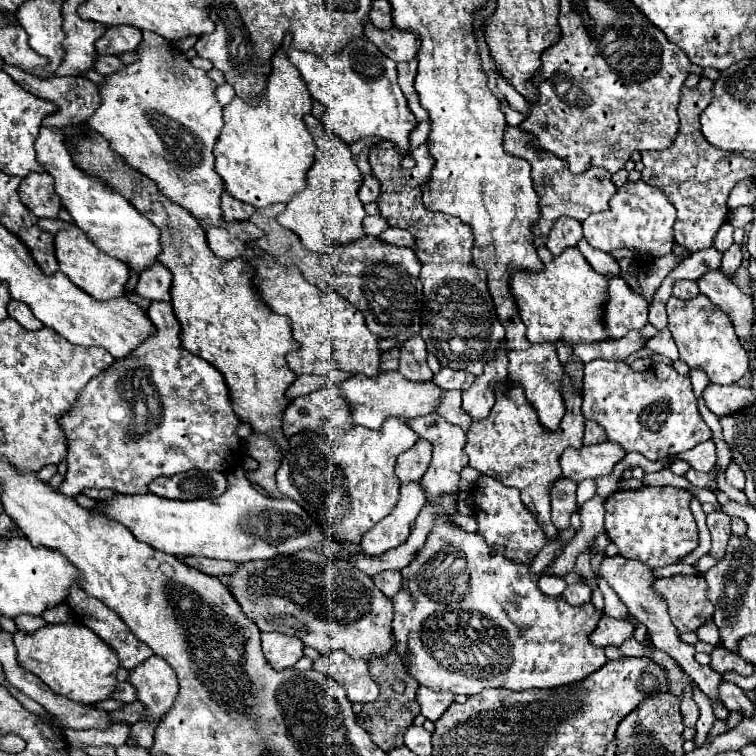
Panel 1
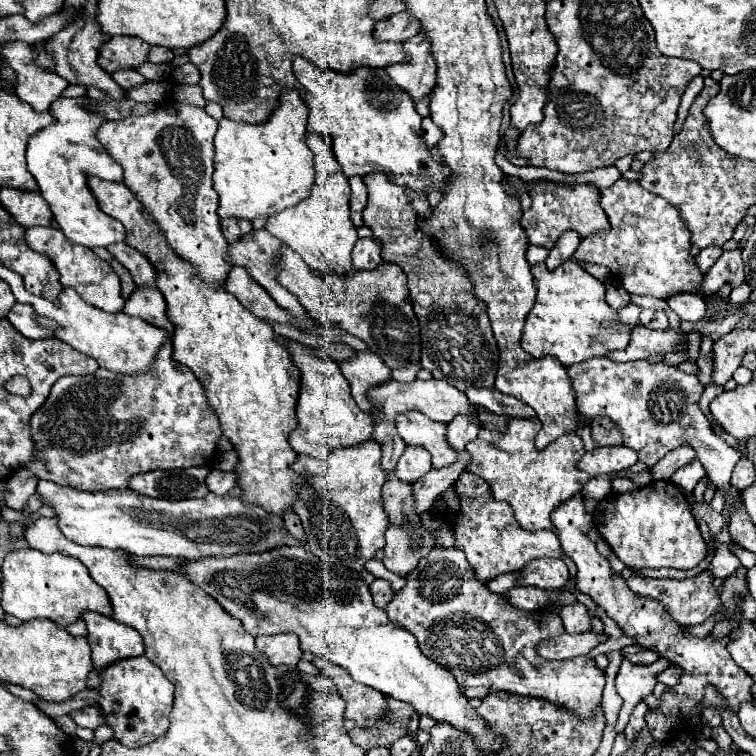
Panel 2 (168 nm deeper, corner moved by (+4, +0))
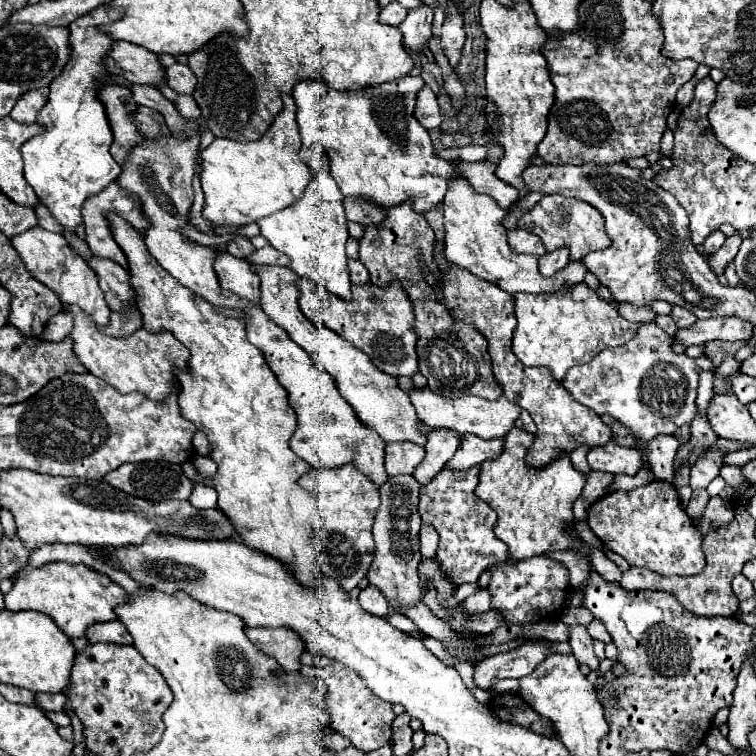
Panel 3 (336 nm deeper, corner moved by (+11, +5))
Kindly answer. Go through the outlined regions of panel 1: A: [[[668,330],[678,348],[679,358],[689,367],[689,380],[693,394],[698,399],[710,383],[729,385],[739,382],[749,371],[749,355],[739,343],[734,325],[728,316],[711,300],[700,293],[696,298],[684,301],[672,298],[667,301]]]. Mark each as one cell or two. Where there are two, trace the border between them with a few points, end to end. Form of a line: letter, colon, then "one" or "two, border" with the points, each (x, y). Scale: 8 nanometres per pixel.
A: two, border (690, 369), (692, 367), (701, 368), (711, 382)

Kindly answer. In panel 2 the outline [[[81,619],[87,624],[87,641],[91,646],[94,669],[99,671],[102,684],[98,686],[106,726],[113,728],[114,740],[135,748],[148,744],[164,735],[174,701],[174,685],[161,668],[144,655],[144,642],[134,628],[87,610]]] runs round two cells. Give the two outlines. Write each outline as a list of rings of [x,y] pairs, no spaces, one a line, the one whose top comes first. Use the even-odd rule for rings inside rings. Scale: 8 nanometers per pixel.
[[[89,610],[83,612],[81,619],[87,624],[87,641],[97,671],[126,658],[144,655],[143,638],[131,626]]]
[[[142,655],[126,658],[99,672],[102,684],[98,686],[101,696],[98,706],[103,709],[106,726],[113,728],[114,740],[128,748],[135,748],[164,735],[170,723],[174,685],[159,666]]]

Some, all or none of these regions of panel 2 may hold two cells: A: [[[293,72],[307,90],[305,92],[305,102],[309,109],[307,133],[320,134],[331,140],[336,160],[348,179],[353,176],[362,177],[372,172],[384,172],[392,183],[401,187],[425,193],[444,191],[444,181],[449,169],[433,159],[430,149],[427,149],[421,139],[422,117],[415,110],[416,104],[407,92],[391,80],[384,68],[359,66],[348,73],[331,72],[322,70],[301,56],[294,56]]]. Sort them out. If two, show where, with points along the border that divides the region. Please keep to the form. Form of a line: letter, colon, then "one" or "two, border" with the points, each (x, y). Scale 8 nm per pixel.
A: one

